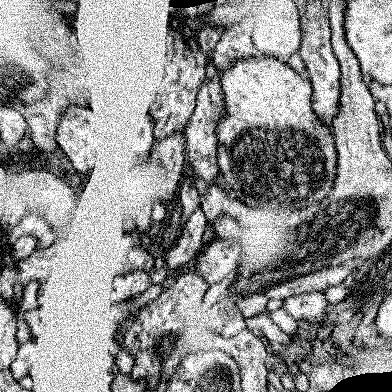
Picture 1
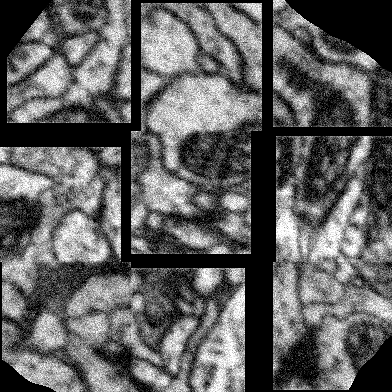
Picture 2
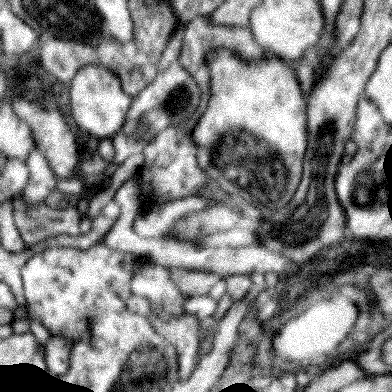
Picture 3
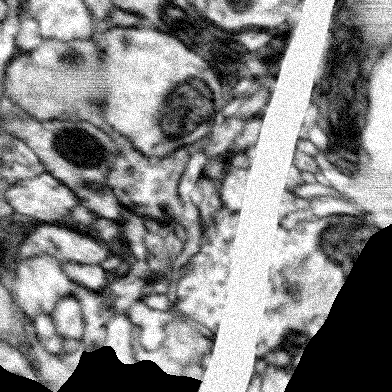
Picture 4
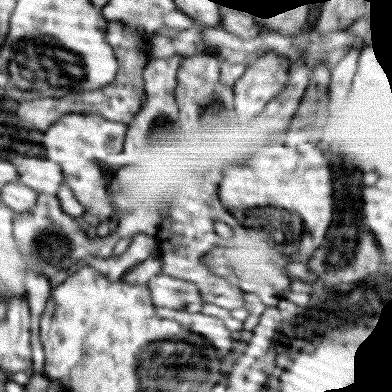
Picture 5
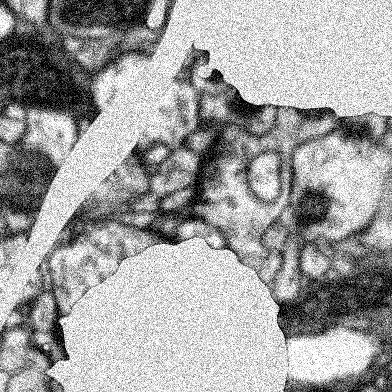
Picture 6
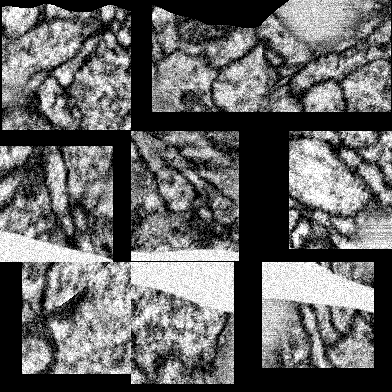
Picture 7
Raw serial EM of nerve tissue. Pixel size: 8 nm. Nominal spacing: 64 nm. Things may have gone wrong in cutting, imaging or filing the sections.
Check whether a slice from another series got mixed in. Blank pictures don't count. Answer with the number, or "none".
7

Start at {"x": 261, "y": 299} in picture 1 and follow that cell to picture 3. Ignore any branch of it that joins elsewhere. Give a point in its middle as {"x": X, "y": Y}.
{"x": 195, "y": 284}

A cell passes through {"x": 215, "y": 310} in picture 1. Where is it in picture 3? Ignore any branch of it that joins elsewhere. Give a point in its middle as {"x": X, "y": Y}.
{"x": 150, "y": 281}

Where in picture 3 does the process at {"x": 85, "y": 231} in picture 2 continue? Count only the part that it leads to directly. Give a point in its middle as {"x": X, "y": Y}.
{"x": 99, "y": 104}

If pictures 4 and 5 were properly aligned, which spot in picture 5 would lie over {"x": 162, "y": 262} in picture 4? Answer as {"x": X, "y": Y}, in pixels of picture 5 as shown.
{"x": 78, "y": 247}

